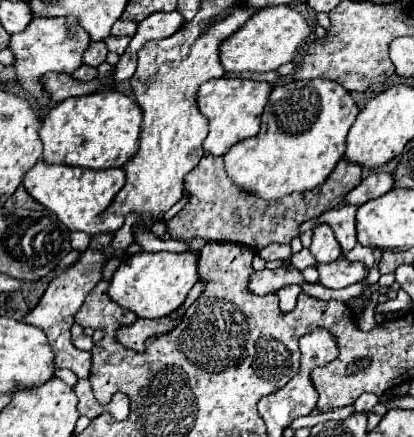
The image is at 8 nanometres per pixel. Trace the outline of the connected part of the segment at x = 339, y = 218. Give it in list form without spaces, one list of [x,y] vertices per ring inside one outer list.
[[[345,205],[345,207],[325,211],[321,217],[302,223],[299,228],[300,233],[312,230],[318,223],[327,223],[327,225],[331,225],[331,229],[335,233],[335,239],[339,241],[341,251],[347,253],[357,245],[357,239],[355,239],[355,211],[357,211],[357,207],[353,207],[353,205]]]

